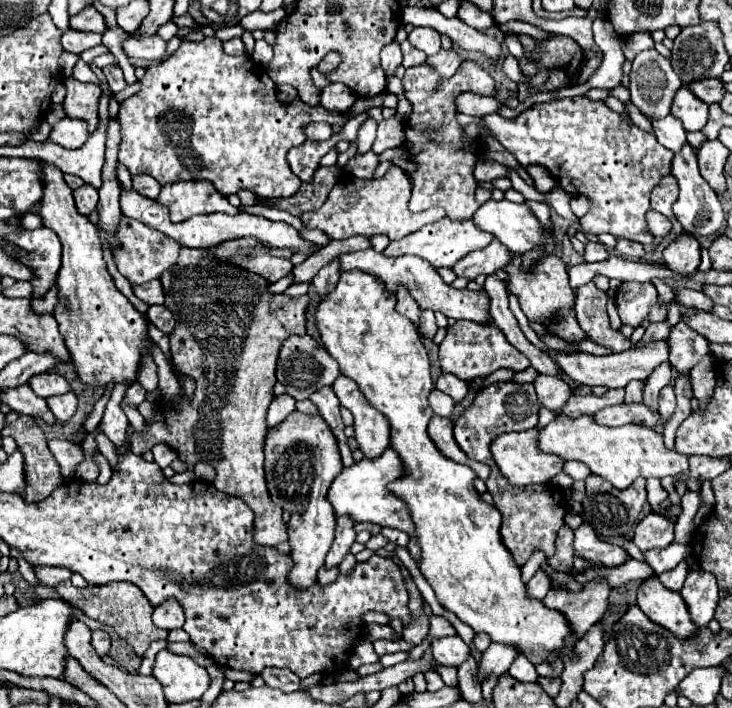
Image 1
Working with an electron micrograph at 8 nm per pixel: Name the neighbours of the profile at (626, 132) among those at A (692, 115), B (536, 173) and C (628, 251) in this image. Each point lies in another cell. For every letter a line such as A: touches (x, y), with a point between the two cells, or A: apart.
A: apart
B: touches (546, 169)
C: touches (631, 240)

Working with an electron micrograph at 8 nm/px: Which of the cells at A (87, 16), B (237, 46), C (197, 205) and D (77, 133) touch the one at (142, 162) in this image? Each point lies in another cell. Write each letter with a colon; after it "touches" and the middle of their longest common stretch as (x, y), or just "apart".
A: apart
B: touches (229, 53)
C: touches (198, 180)
D: apart

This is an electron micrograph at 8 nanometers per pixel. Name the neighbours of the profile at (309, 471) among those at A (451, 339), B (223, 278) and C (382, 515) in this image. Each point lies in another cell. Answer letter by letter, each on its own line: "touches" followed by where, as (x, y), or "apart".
A: apart
B: touches (264, 474)
C: touches (327, 493)

